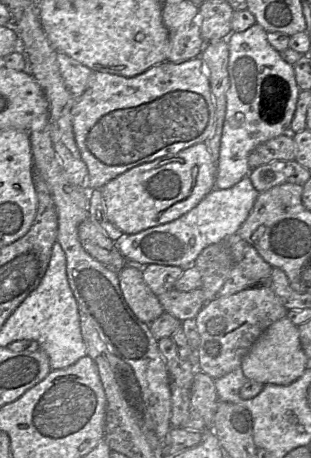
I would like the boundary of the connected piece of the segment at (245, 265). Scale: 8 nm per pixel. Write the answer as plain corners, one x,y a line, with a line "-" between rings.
247,245
244,258
234,263
227,279
218,292
218,296
228,296
254,286
270,278
273,267
257,252

